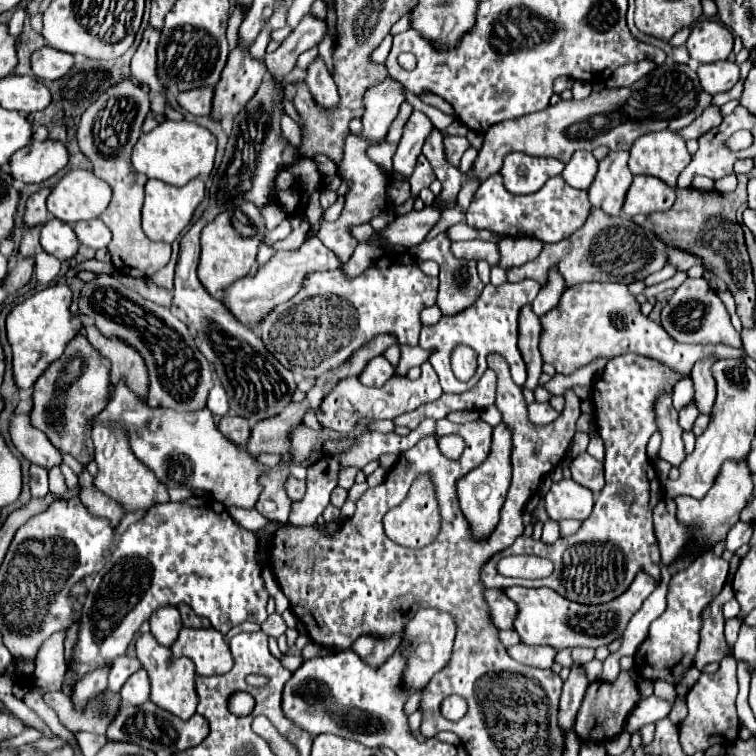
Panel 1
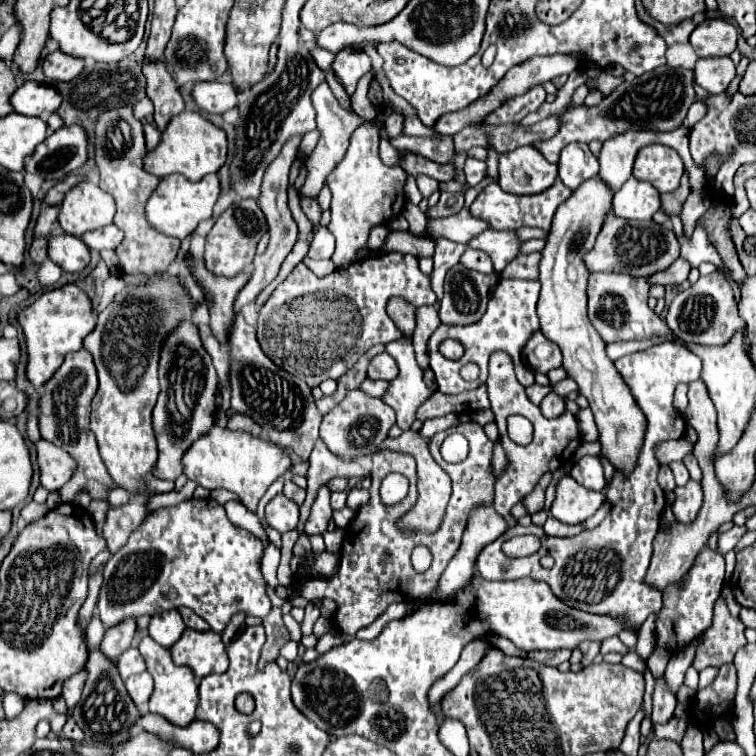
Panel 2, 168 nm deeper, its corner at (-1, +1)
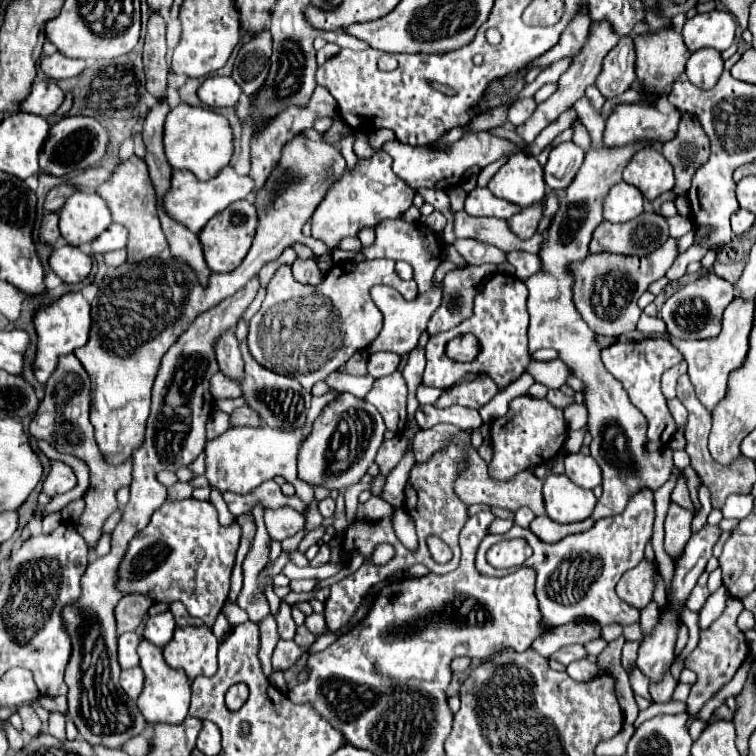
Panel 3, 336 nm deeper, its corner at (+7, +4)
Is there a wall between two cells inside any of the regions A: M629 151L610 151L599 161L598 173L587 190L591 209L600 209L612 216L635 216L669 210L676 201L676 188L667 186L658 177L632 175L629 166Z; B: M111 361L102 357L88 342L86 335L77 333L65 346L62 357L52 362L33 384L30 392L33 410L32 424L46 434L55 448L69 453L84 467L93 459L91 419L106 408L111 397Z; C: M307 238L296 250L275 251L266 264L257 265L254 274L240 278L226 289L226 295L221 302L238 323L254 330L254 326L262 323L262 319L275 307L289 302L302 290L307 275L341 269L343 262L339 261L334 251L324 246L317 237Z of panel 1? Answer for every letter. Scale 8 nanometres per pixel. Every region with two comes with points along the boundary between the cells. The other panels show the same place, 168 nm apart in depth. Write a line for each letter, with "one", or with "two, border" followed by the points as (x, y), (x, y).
A: two, border (633, 175), (621, 207), (623, 214)
B: one
C: one

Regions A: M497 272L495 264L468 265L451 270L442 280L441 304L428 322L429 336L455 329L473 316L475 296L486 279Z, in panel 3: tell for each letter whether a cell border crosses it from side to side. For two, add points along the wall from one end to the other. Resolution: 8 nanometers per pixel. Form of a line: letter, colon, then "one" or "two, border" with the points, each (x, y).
A: one

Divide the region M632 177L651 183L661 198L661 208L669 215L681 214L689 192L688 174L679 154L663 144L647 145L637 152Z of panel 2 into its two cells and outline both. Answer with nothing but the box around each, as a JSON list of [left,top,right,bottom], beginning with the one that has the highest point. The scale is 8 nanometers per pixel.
[[632,144,685,194],[660,173,691,216]]

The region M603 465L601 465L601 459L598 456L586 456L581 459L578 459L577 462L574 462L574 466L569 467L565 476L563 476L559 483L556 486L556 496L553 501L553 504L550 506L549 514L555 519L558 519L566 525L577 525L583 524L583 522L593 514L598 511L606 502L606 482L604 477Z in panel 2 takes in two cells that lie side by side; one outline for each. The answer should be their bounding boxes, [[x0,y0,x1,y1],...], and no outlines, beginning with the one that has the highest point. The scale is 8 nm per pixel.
[[569,456,606,491],[549,473,606,525]]

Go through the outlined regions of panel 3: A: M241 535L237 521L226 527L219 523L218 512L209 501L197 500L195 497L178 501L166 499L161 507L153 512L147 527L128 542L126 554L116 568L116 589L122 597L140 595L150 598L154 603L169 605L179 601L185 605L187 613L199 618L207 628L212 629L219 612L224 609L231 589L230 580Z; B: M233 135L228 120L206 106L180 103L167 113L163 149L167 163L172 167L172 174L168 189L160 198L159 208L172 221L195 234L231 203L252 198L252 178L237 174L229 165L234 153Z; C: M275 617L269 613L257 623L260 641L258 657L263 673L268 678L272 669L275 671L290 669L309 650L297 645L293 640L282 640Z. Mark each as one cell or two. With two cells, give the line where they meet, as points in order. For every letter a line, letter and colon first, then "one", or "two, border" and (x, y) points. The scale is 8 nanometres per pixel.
A: one
B: two, border (228, 165), (212, 177), (204, 180), (196, 177), (188, 169), (172, 169)
C: two, border (281, 638), (272, 651), (272, 668)

